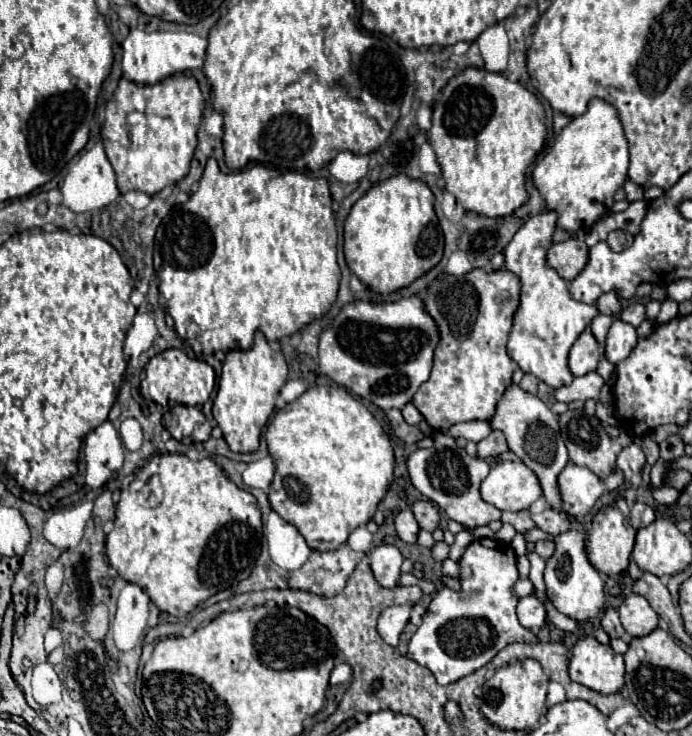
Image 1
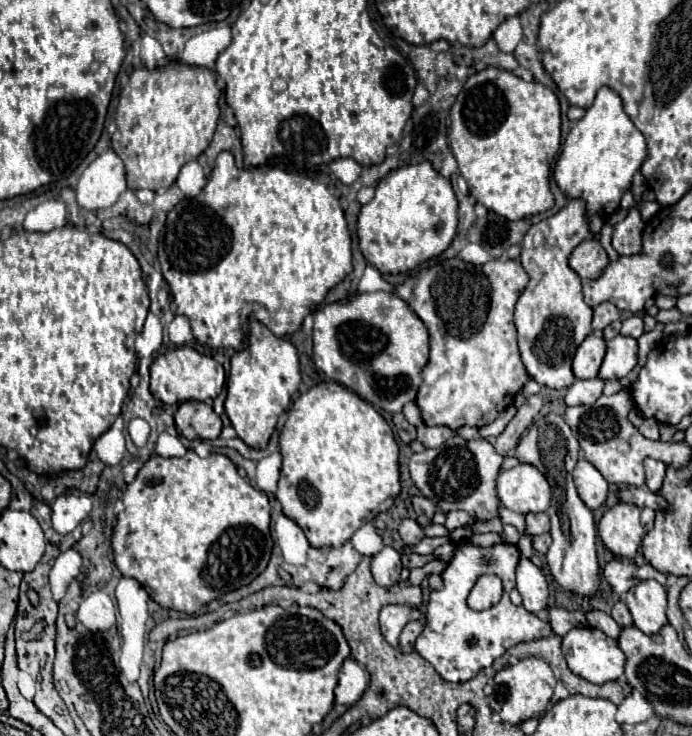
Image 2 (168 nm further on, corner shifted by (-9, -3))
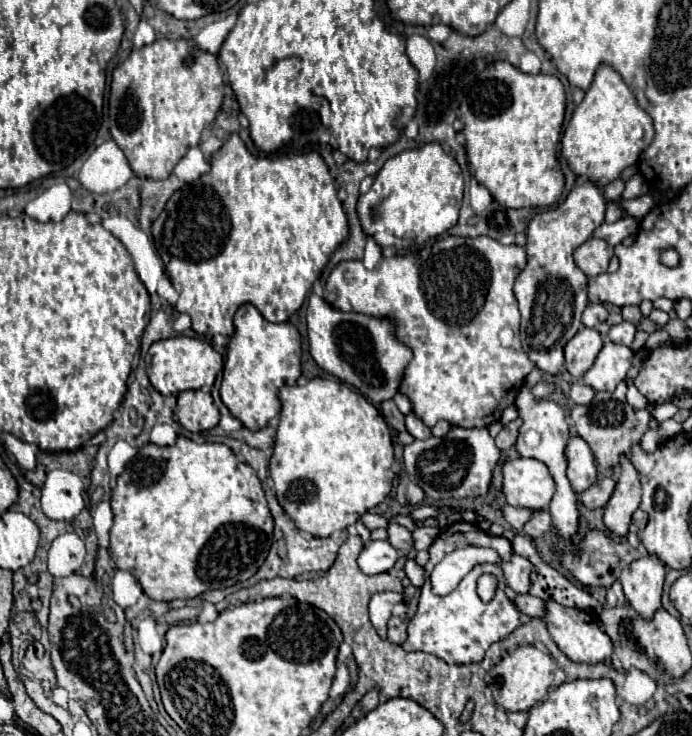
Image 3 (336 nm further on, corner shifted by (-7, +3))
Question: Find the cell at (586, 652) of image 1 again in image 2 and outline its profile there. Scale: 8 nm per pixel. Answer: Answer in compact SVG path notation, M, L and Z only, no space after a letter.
M572 628L562 640L562 652L566 656L568 668L576 676L580 676L580 678L584 678L584 680L588 680L592 684L606 684L606 682L618 680L624 674L626 656L622 654L618 642L608 638L598 628Z

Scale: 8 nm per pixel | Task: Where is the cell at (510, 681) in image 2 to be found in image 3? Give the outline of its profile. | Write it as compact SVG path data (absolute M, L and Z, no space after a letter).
M518 646L506 658L502 658L490 670L490 690L494 694L494 702L506 710L530 710L538 702L544 700L548 688L552 686L556 664L552 662L550 654L536 648L536 646Z

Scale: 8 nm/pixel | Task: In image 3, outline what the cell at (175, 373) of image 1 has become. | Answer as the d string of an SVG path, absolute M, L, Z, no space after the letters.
M174 336L158 340L146 354L146 374L160 394L180 394L184 390L198 390L212 386L216 374L223 371L223 357L208 344L190 336Z

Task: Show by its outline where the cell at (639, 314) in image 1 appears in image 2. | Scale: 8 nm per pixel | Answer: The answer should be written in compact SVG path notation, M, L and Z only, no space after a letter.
M630 316L622 322L622 330L620 334L624 336L632 336L632 338L640 338L644 334L644 322L642 316Z

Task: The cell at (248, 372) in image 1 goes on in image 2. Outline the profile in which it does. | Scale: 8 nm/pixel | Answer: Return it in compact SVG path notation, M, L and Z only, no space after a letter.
M252 320L250 344L232 356L232 368L226 386L228 396L224 402L224 412L230 418L238 438L244 440L244 444L250 448L264 450L276 428L278 416L288 408L292 394L300 386L300 364L296 348L290 342L276 338L264 324Z

